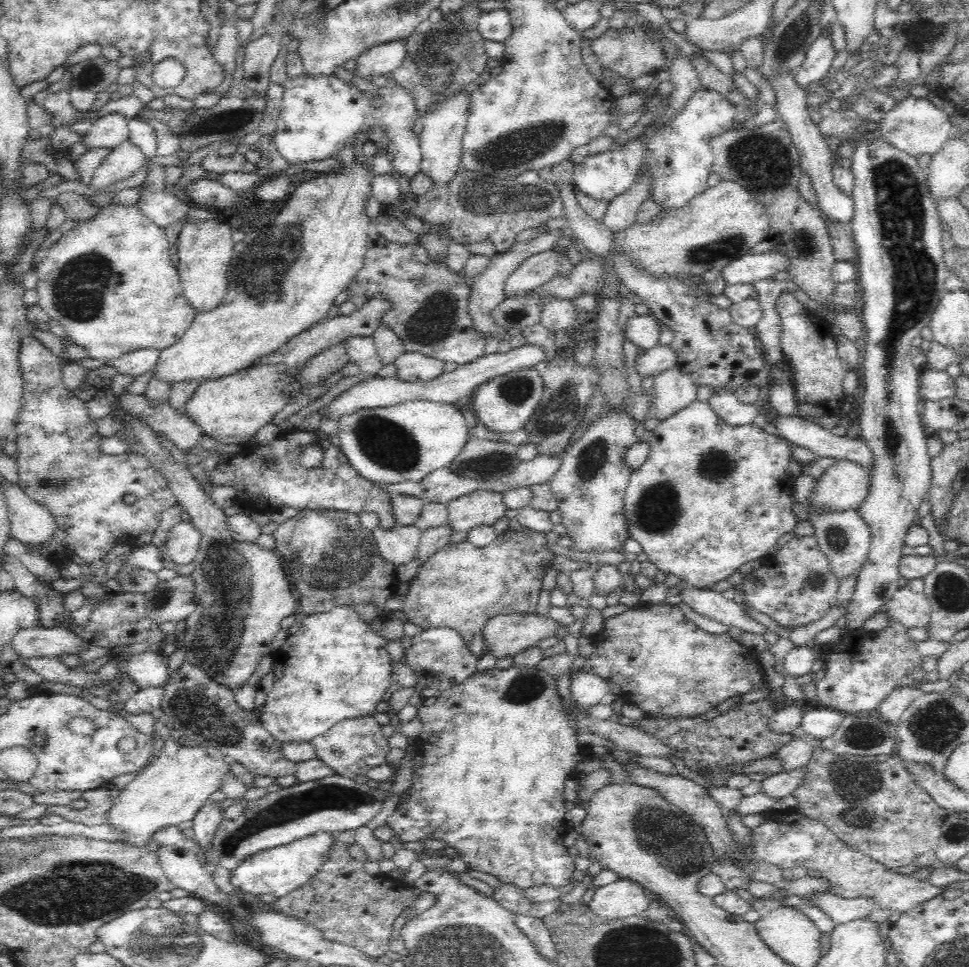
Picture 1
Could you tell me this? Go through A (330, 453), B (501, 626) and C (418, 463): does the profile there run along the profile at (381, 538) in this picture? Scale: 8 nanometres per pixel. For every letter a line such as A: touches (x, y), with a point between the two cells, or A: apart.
A: touches (386, 529)
B: apart
C: apart

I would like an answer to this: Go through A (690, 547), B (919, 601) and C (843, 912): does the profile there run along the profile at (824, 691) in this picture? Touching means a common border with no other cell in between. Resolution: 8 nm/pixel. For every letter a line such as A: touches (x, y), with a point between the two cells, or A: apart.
A: apart
B: touches (899, 621)
C: apart

